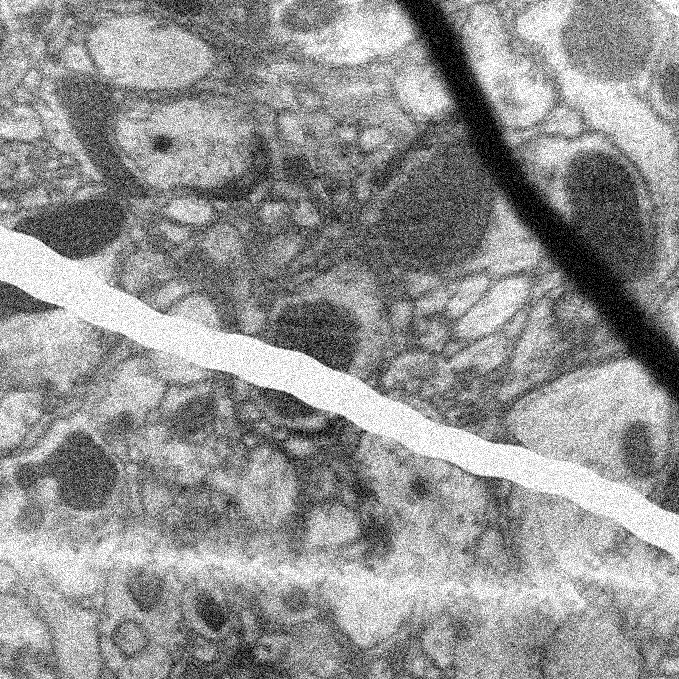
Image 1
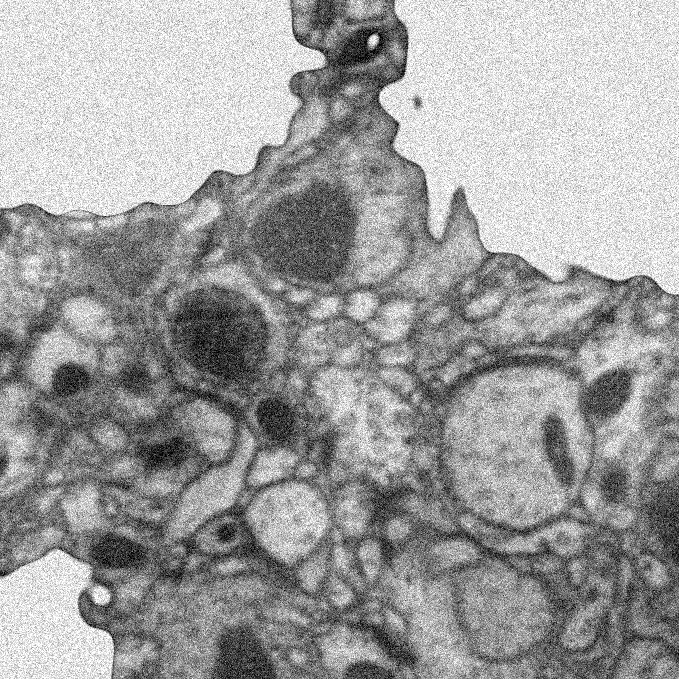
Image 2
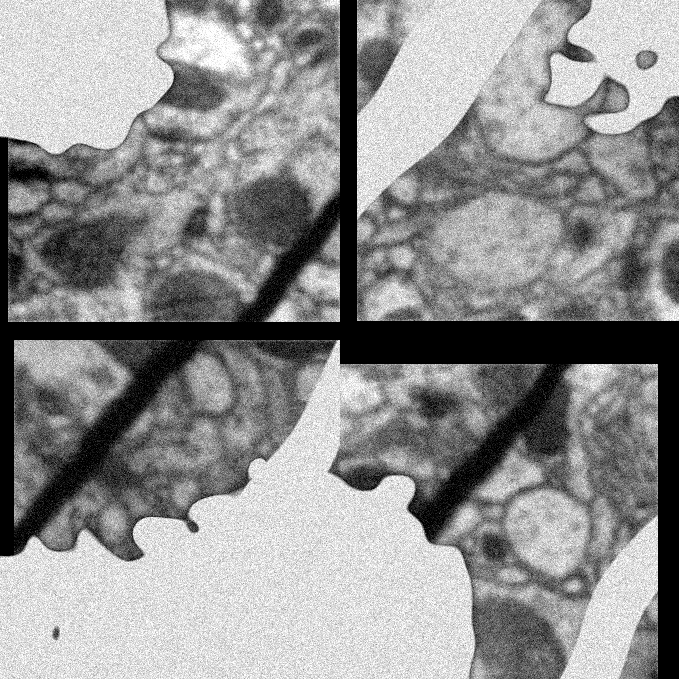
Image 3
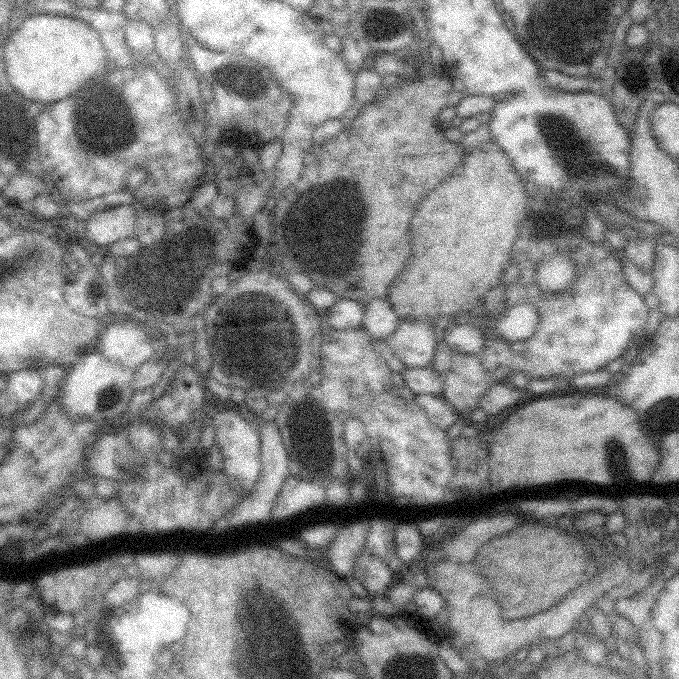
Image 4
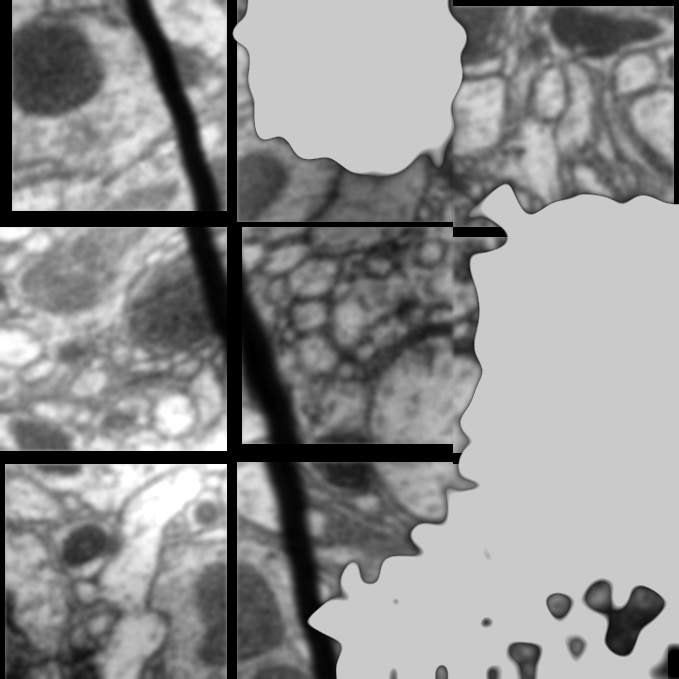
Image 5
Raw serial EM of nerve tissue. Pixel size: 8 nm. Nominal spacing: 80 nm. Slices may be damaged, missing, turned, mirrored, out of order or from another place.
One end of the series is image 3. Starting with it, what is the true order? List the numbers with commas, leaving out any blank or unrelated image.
3, 5, 4, 2, 1

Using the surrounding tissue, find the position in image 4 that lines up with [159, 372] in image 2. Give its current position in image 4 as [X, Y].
[194, 380]

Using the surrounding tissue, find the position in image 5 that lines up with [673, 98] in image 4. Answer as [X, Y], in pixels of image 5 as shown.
[562, 56]

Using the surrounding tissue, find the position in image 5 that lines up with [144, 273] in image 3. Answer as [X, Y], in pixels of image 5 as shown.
[133, 278]

